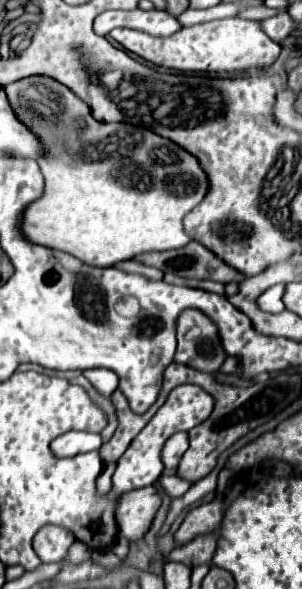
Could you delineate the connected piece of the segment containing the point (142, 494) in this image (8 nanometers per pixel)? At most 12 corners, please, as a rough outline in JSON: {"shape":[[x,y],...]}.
{"shape":[[155,487],[121,497],[117,525],[129,543],[151,529],[161,495]]}

